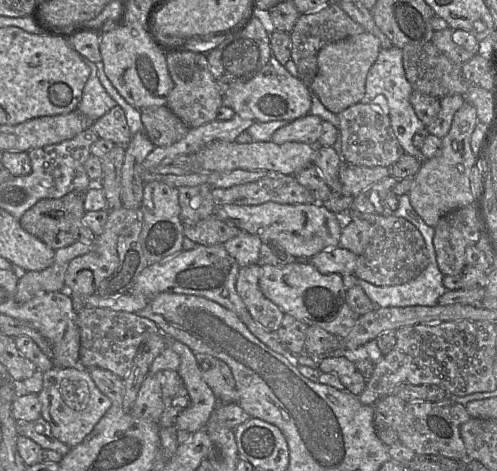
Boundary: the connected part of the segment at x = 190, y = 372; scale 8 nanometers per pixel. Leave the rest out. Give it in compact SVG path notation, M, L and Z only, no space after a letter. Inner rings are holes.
M168 339L169 346L180 357L178 373L188 393L188 407L176 418L175 426L178 431L187 431L191 434L203 430L220 403L202 378L196 361L196 354L185 344Z

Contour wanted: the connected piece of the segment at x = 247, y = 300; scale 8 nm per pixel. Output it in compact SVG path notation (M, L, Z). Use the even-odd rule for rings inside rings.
M261 263L240 268L236 291L252 318L268 332L276 332L281 325L284 312L260 290L261 270Z

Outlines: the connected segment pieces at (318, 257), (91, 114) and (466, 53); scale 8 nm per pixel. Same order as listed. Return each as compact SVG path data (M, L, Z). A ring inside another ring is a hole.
M340 246L326 249L310 258L310 263L322 274L354 274L358 256Z
M81 57L91 70L77 110L84 114L91 122L95 122L115 107L117 103L102 86L98 77L96 63L90 61L86 57Z
M461 29L434 31L431 42L450 61L462 64L479 54L480 44L474 35Z

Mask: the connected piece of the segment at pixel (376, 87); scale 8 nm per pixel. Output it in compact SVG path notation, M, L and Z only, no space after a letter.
M395 46L389 49L381 48L376 61L367 73L365 94L361 103L370 104L376 96L383 95L387 100L391 128L405 154L424 161L425 159L422 157L420 150L413 144L414 134L425 127L425 124L418 118L409 101L413 91L403 67L403 50Z

